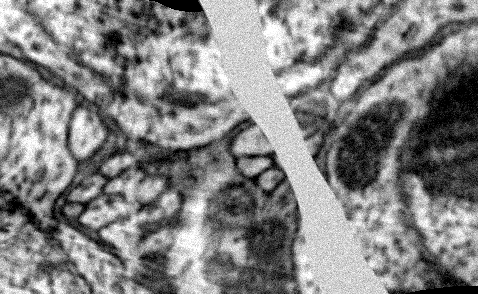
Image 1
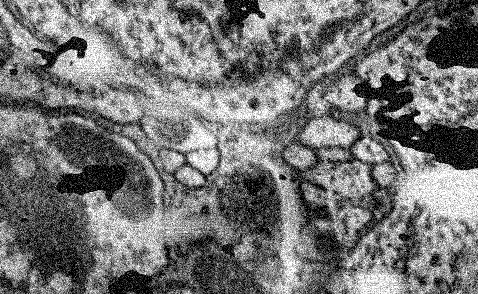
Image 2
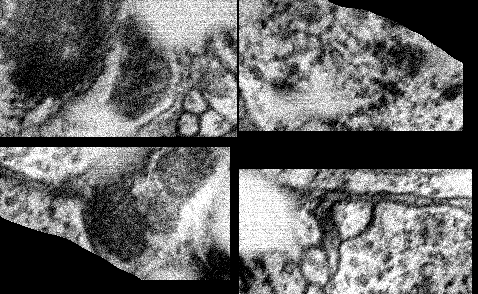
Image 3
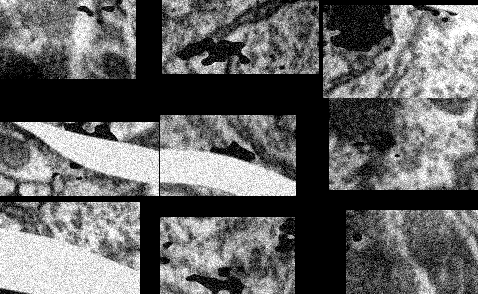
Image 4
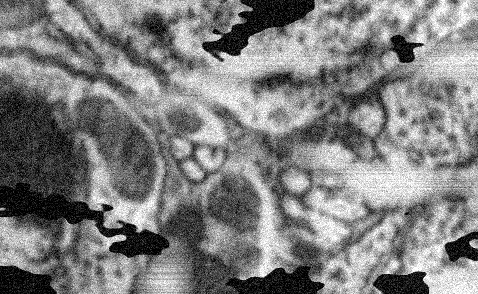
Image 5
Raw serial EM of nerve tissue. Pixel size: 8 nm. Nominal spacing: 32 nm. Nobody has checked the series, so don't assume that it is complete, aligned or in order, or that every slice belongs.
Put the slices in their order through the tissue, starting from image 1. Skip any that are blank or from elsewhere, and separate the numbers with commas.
1, 3, 5, 4, 2

